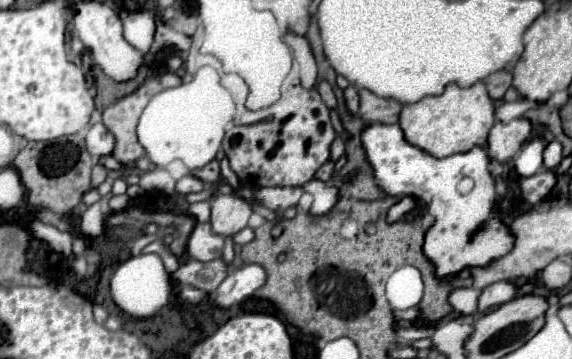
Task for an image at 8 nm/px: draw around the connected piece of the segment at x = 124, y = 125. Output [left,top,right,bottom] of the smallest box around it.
[102,72,182,168]

